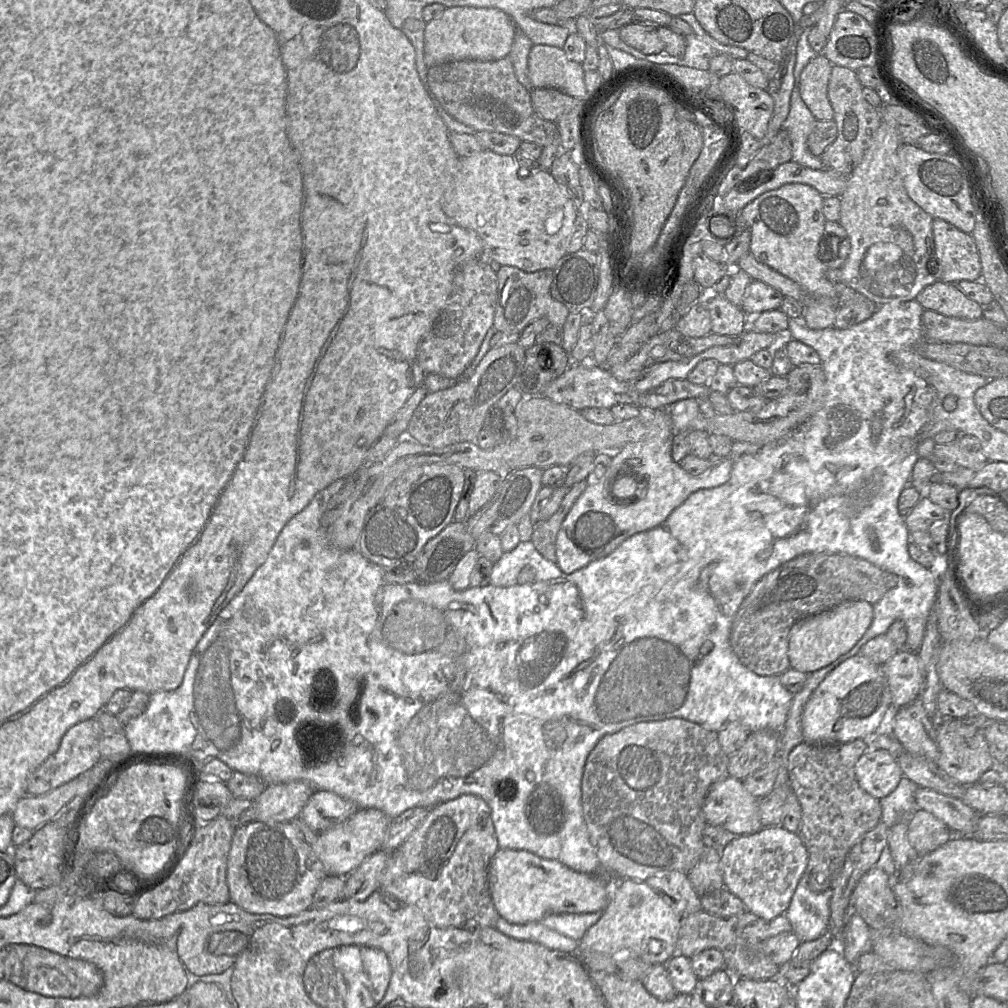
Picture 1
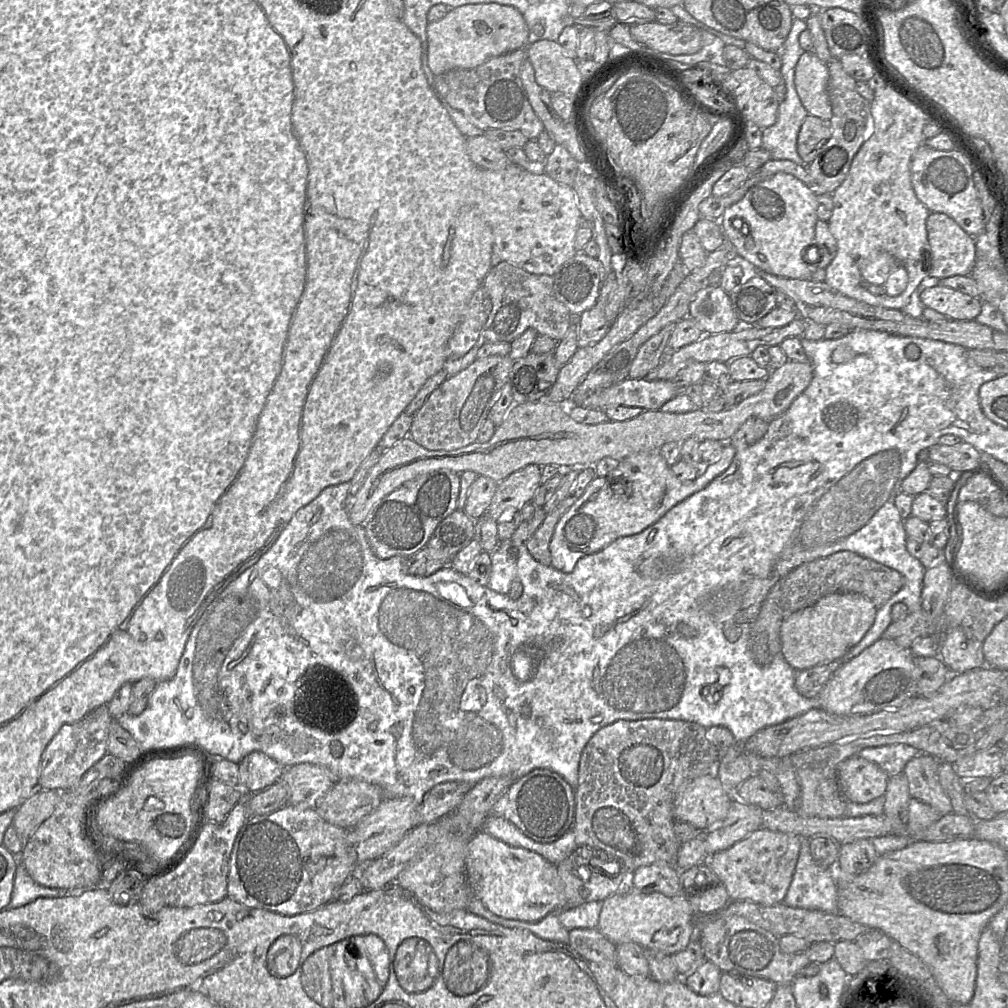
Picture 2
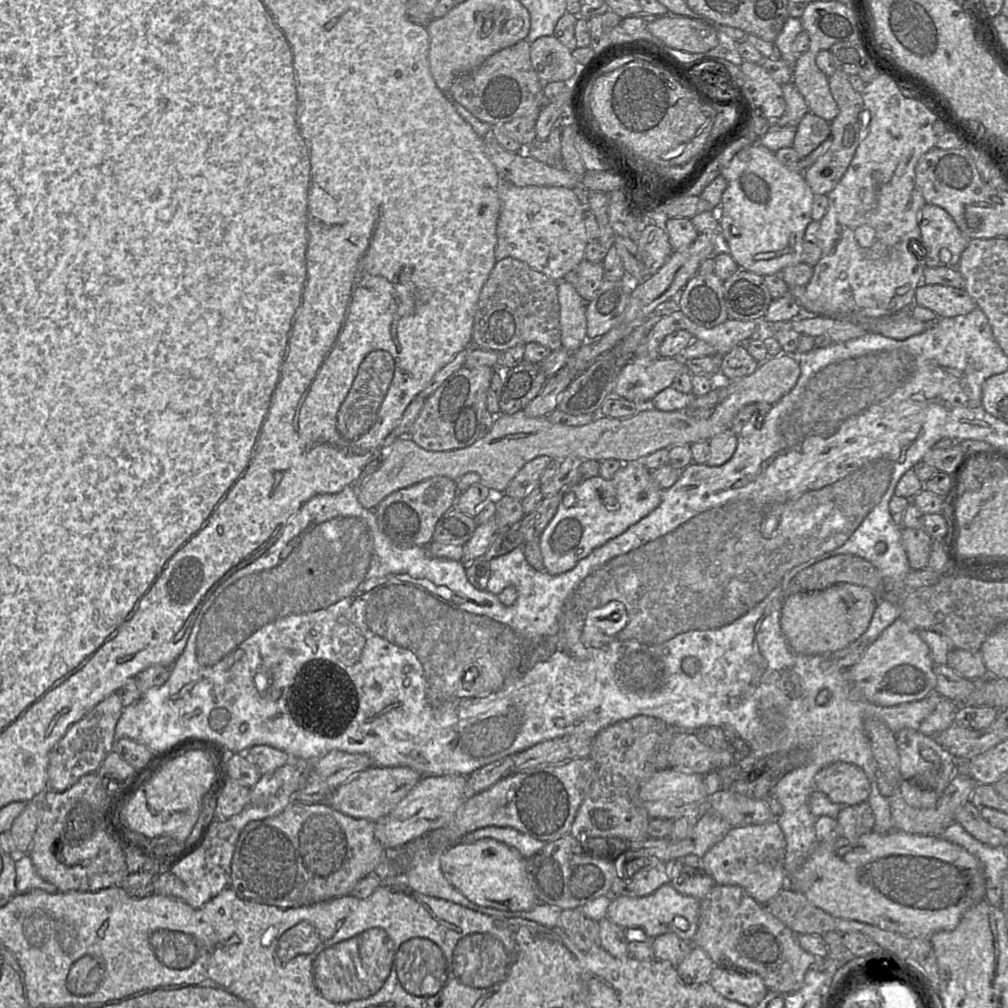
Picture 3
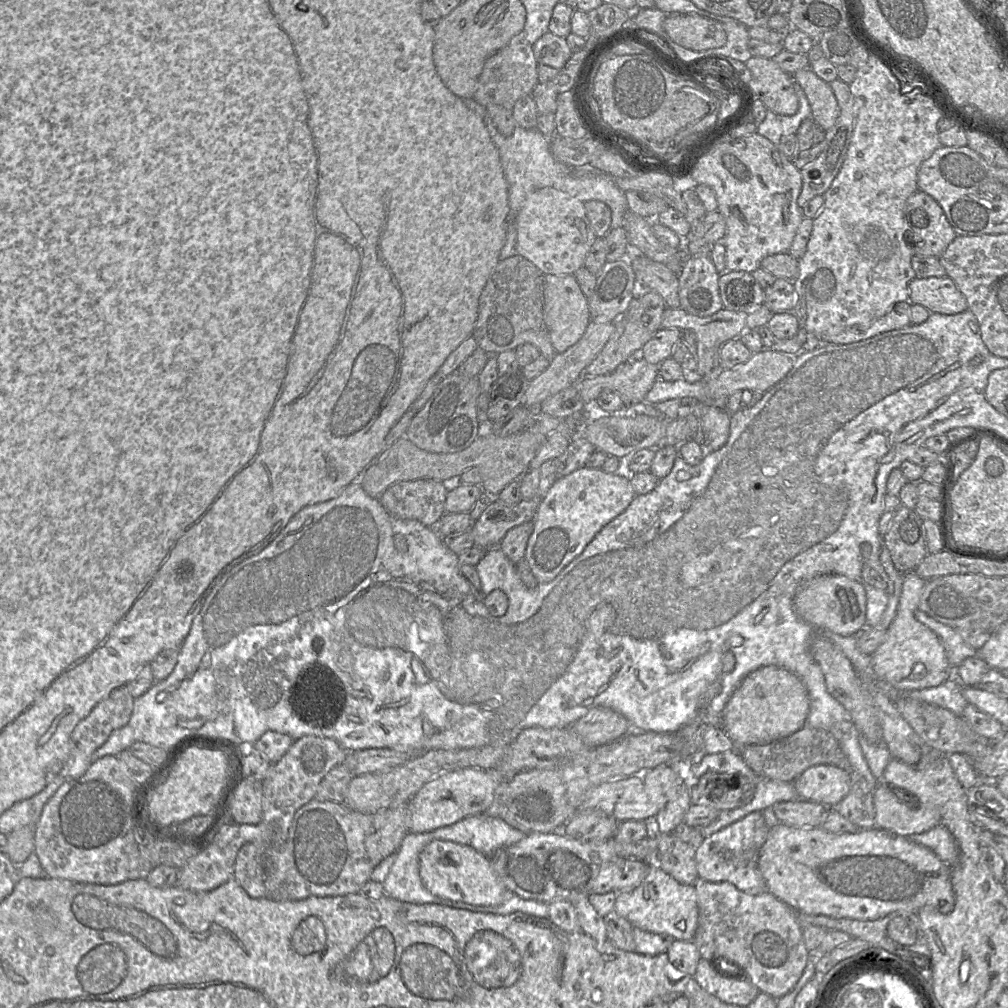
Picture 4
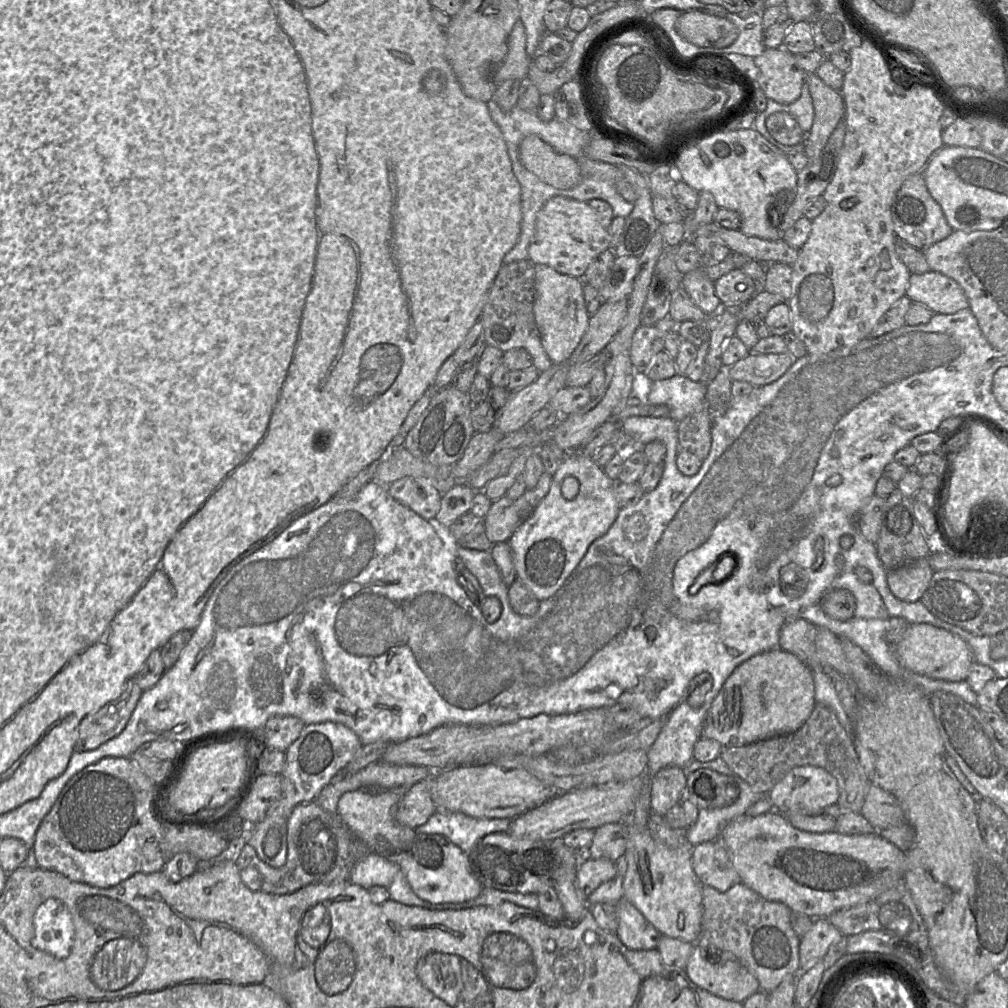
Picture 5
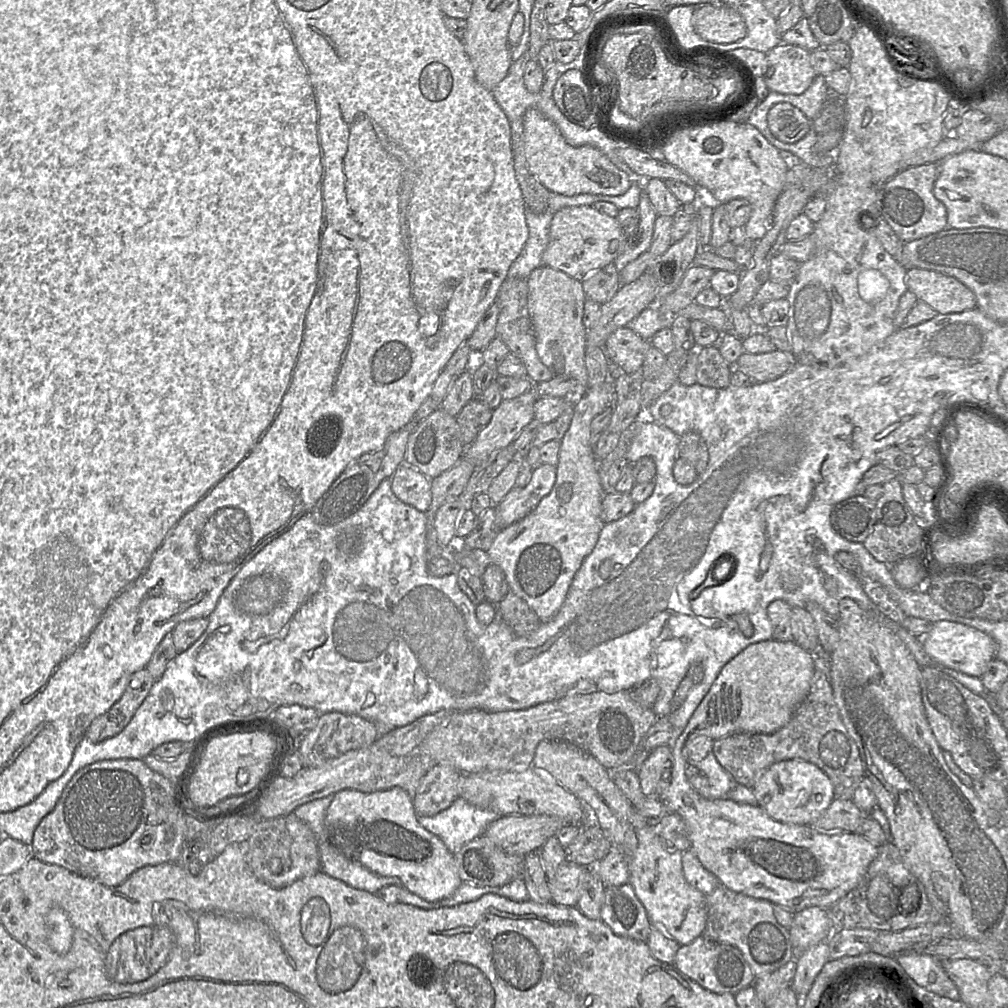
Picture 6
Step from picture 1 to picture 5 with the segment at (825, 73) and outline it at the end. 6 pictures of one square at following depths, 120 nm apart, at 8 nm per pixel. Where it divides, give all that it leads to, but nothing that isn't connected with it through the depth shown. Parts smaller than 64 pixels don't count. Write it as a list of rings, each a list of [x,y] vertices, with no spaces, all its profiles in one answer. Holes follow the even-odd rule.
[[[806,73],[805,82],[814,106],[814,120],[804,139],[804,153],[815,161],[841,119],[845,119],[842,94],[826,85],[816,73]]]

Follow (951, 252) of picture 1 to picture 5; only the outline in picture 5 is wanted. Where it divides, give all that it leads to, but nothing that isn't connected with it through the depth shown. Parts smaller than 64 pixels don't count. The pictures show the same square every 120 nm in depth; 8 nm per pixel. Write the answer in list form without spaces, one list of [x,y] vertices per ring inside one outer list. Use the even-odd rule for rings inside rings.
[[[923,172],[912,174],[903,181],[892,204],[891,215],[896,237],[917,249],[926,249],[945,239],[953,231],[940,205],[927,190]]]

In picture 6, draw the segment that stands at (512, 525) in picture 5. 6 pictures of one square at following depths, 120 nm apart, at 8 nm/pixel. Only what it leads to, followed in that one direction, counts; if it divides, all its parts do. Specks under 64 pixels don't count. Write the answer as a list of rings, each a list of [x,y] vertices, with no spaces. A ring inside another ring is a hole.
[[[539,464],[532,471],[531,480],[523,488],[513,487],[505,498],[495,506],[502,529],[519,522],[529,515],[547,496],[556,479],[556,466]]]

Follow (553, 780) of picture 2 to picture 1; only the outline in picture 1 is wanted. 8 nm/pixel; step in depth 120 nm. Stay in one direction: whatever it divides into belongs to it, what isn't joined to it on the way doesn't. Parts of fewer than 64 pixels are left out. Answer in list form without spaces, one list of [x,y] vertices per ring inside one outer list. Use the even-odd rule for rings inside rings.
[[[548,784],[538,785],[527,800],[525,815],[536,832],[554,834],[560,829],[564,818],[559,793]]]

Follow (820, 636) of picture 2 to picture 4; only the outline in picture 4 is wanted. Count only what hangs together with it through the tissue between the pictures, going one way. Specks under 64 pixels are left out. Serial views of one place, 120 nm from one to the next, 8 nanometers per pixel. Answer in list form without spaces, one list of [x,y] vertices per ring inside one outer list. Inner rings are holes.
[[[825,574],[802,583],[793,601],[797,615],[815,630],[849,636],[866,626],[866,593],[861,583],[838,574]]]

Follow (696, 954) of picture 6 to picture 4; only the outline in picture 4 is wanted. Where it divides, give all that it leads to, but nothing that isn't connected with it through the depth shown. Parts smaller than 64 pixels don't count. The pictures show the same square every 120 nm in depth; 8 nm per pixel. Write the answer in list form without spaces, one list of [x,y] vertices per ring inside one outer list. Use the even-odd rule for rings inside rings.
[[[701,958],[693,978],[703,990],[722,1002],[747,1007],[760,991],[735,966],[726,960],[717,965],[714,960]],[[719,969],[731,975],[719,975]]]

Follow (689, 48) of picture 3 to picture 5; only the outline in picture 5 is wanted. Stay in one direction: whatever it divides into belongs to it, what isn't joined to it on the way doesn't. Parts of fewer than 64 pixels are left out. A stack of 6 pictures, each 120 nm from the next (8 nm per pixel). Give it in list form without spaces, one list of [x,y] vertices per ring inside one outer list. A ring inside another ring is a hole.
[[[682,12],[675,29],[683,39],[698,47],[726,48],[739,36],[738,28],[727,18],[706,12]]]

